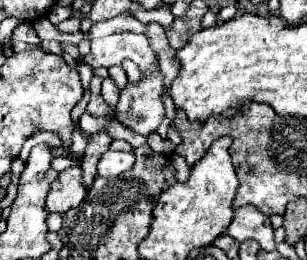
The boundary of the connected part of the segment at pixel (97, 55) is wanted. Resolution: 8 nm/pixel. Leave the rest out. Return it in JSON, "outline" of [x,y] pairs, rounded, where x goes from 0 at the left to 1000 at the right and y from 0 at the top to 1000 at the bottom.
{"outline":[[[362,131],[296,154],[296,200],[270,223],[306,254],[388,254],[401,231],[433,231],[466,292],[492,292],[518,269],[505,200],[485,177],[479,138],[459,131]]]}

